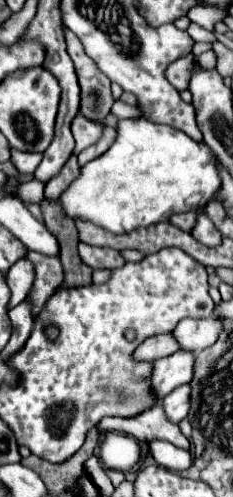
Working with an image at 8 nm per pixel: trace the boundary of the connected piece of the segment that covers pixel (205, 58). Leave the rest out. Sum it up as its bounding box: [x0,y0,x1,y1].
[196,50,216,69]

